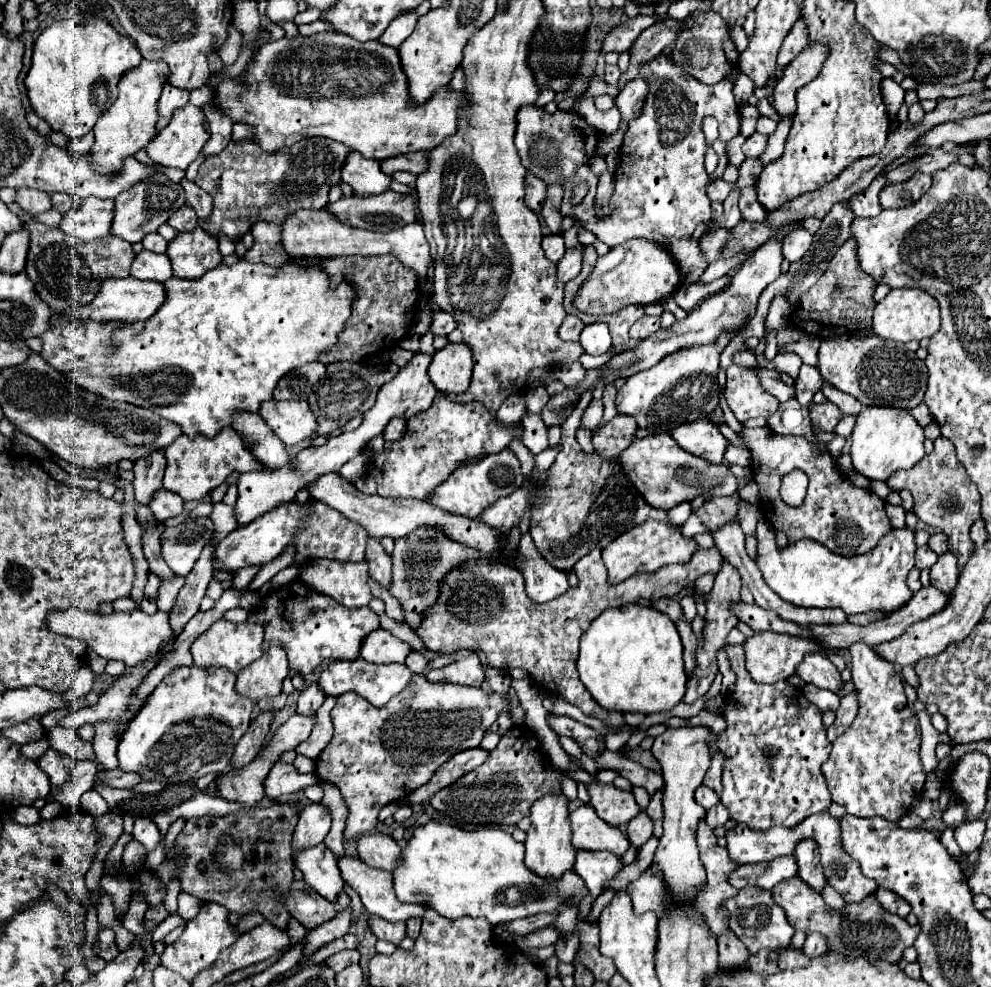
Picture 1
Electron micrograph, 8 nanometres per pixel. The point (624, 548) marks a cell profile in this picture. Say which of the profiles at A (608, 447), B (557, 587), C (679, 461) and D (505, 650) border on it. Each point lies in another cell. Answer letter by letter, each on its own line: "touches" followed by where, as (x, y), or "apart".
A: apart
B: apart
C: touches (678, 503)
D: touches (641, 572)

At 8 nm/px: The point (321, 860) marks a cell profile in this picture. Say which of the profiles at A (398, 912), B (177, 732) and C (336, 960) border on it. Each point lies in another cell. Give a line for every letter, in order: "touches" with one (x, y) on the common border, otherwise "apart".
A: touches (340, 871)
B: apart
C: apart

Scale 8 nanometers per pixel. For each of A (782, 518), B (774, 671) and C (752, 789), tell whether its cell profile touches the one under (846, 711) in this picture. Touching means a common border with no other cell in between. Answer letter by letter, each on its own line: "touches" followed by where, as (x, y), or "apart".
A: apart
B: apart
C: touches (827, 736)

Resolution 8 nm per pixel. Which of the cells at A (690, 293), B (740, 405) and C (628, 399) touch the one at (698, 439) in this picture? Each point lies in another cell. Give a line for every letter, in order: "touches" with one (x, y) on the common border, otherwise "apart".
A: apart
B: apart
C: touches (688, 422)

